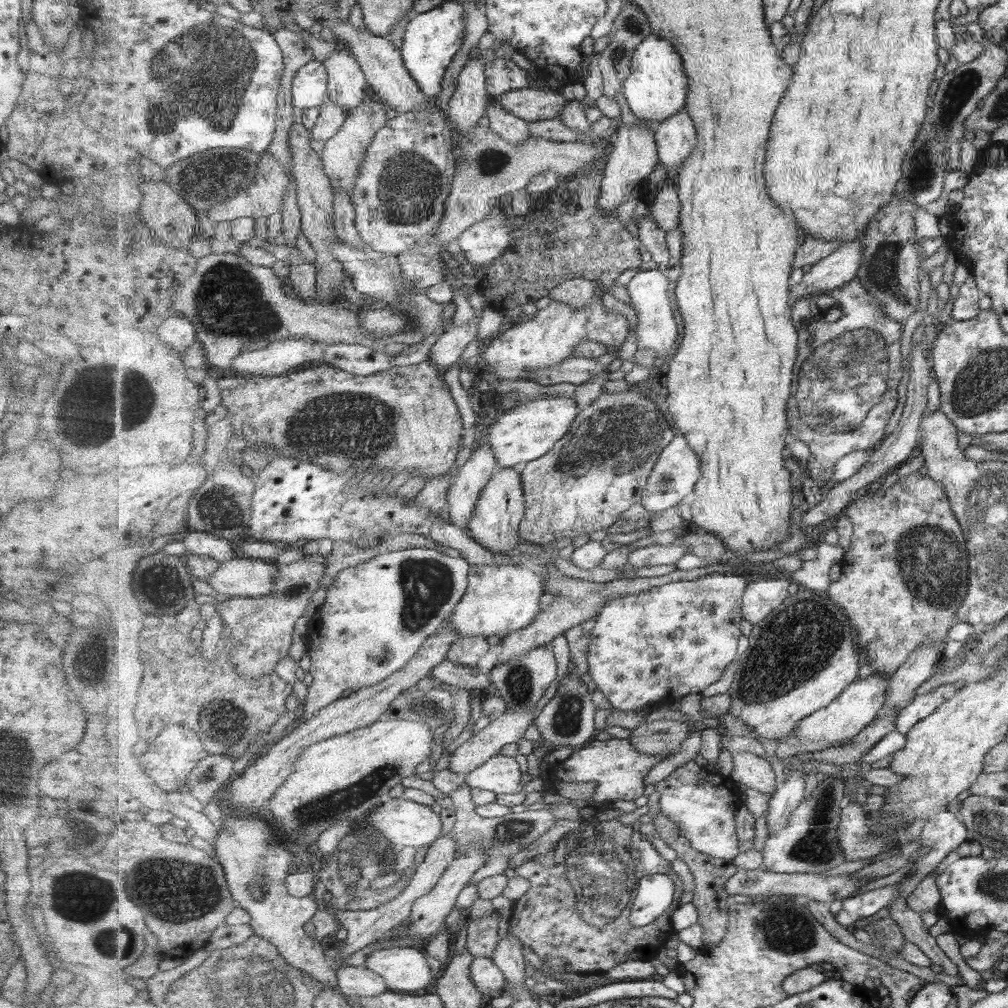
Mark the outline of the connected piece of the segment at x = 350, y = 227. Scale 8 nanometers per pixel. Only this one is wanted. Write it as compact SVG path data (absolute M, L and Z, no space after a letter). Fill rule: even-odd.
M334 189L333 208L335 208L334 226L335 233L345 243L353 245L355 249L363 249L365 240L355 225L356 208L349 191L337 191Z

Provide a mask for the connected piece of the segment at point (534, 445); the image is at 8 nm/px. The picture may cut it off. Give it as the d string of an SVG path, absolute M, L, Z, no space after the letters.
M527 398L521 404L505 410L500 418L492 420L486 442L492 447L500 468L513 468L521 462L527 464L546 456L560 440L566 438L579 414L579 406L573 398Z

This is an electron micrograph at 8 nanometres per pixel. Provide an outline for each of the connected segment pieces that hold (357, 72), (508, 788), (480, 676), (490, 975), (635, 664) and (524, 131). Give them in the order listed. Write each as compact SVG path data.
M339 42L336 45L338 50L331 53L323 64L328 73L329 98L344 110L342 115L347 116L354 114L355 107L363 103L366 98L365 88L369 84L351 49Z
M499 753L477 770L470 772L466 782L472 788L489 789L497 794L519 794L523 792L521 778L523 772L515 757Z
M449 659L441 662L439 666L435 666L429 676L439 679L439 682L446 683L451 688L467 688L474 692L491 690L491 686L493 686L489 673L485 673L477 667L457 664Z
M478 956L471 964L471 977L479 992L489 998L506 993L508 981L504 971L495 965L493 958Z
M719 571L697 580L672 582L658 587L653 587L649 591L639 594L617 597L611 600L602 608L598 614L597 624L591 633L591 642L589 647L588 661L590 664L589 674L594 684L609 699L614 709L619 711L640 711L641 708L649 704L656 704L659 700L664 699L665 703L671 706L674 700L687 696L691 693L701 693L707 686L715 684L717 680L721 680L725 668L739 657L737 654L737 646L741 640L741 619L743 619L742 606L743 597L747 588L747 578L743 576L735 576L735 574L723 574Z
M499 101L488 103L486 116L491 129L513 145L525 145L525 141L533 136L529 122L507 111Z

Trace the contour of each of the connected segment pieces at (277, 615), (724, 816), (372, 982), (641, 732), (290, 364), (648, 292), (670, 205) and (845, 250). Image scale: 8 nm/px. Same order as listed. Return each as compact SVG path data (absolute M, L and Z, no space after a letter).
M296 561L293 564L279 565L275 579L275 588L271 594L261 598L231 597L219 598L217 611L223 621L222 638L235 639L239 646L233 648L233 663L247 677L259 677L273 673L277 665L287 654L293 644L295 624L307 606L311 606L313 594L321 588L321 580L326 576L327 566L315 562Z
M691 759L677 767L665 780L656 783L660 794L660 811L673 822L677 822L699 852L727 861L735 860L739 854L739 835L736 814L742 805L742 792L730 776L708 771L702 762Z
M343 966L337 976L341 992L351 998L375 997L390 990L386 980L367 967Z
M659 719L641 722L631 730L629 741L651 755L668 755L667 751L677 750L692 733L689 724L677 720Z
M281 339L262 350L245 351L234 358L231 369L247 376L281 376L296 370L304 362L324 362L328 344L309 339Z
M658 268L639 271L628 282L627 289L631 295L630 306L637 316L637 324L633 331L638 347L655 351L659 362L663 356L671 354L671 350L675 352L679 340L679 324L673 314L675 306L671 302L671 280Z
M666 179L651 201L650 212L660 228L665 232L673 231L680 226L681 199L679 191L671 180Z
M855 239L839 247L804 274L802 281L791 287L792 302L814 294L827 293L857 279L863 266L863 239Z

